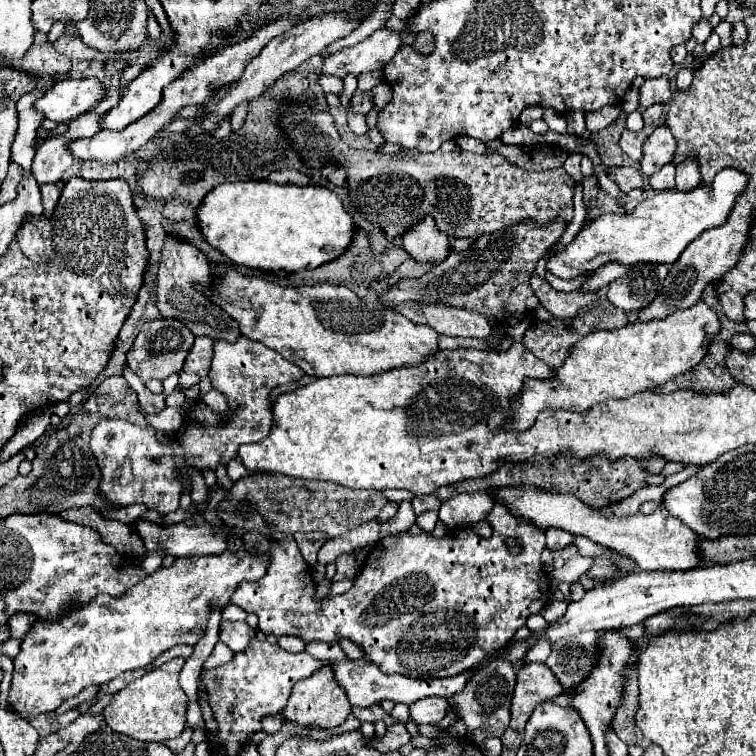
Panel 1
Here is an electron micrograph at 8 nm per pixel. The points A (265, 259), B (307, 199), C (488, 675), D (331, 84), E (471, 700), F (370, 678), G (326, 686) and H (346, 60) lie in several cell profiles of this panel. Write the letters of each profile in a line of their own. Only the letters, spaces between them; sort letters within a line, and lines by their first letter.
A B
C E
D
F
G
H

